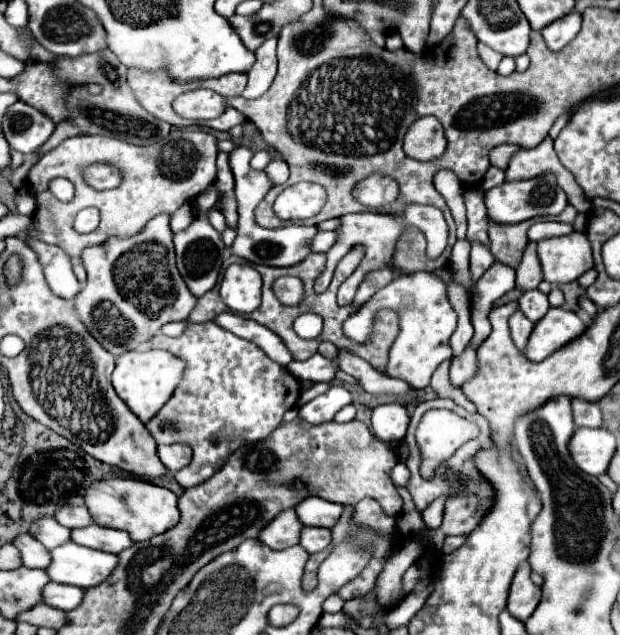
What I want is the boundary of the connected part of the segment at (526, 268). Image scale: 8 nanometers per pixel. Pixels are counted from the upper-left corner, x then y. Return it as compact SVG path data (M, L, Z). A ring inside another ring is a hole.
M530 241L523 253L523 261L517 269L517 287L537 289L541 281L543 281L543 273L541 273L541 265L537 257L537 243Z

